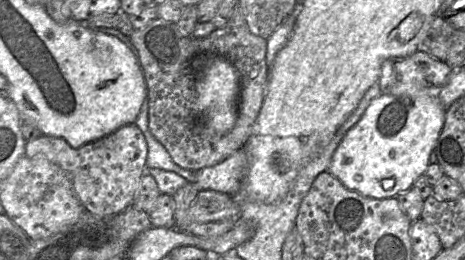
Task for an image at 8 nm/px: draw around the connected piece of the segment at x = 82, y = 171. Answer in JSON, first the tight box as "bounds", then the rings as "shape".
{"bounds":[25,123,147,217],"shape":[[[134,123],[79,148],[72,148],[62,138],[44,134],[27,141],[25,145],[26,157],[45,158],[63,169],[84,210],[98,217],[112,217],[133,203],[134,194],[147,168],[147,153],[146,139]]]}

